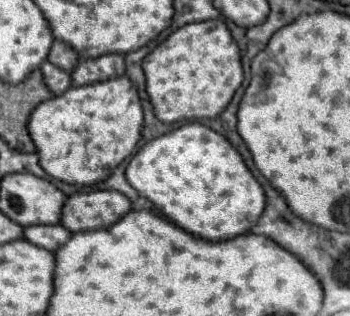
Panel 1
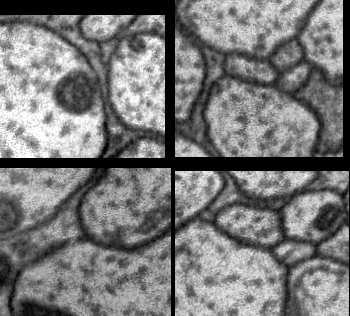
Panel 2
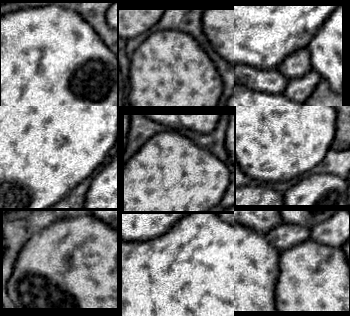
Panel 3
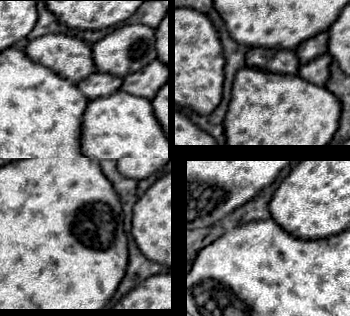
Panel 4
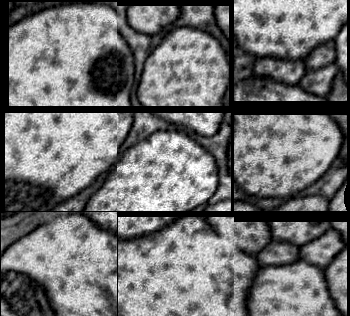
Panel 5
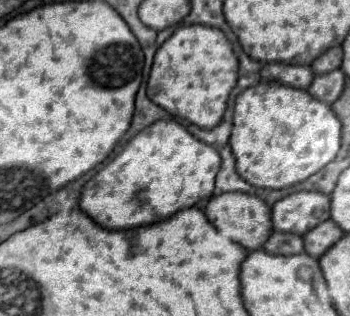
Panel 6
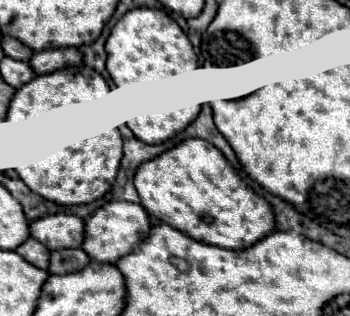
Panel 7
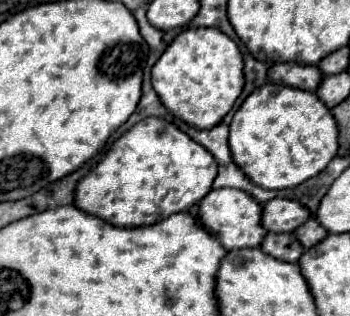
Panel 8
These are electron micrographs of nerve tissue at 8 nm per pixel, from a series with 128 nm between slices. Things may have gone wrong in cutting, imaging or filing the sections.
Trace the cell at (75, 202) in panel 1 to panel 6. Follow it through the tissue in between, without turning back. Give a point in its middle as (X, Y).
(242, 217)

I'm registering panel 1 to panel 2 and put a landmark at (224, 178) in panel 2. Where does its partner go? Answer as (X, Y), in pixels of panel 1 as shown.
(124, 165)

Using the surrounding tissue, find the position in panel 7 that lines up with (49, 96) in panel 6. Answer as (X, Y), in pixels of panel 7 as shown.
(301, 105)

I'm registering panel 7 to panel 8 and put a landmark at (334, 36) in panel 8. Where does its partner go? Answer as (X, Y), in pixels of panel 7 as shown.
(13, 25)

